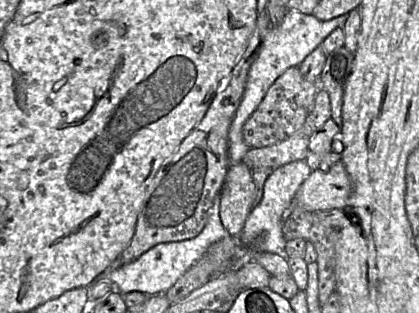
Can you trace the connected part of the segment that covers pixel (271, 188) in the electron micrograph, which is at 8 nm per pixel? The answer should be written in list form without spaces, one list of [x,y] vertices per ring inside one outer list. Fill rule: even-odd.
[[[306,159],[285,164],[275,169],[266,179],[263,187],[263,196],[246,219],[244,227],[237,237],[248,248],[257,248],[263,252],[286,256],[286,240],[283,235],[283,224],[294,207],[294,197],[302,183],[312,173]]]

